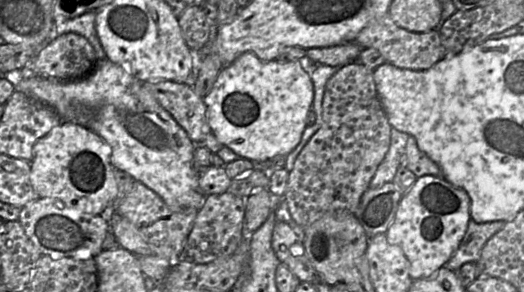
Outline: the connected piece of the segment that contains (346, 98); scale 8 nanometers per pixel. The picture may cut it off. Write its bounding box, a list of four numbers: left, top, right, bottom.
[283,62,391,228]

